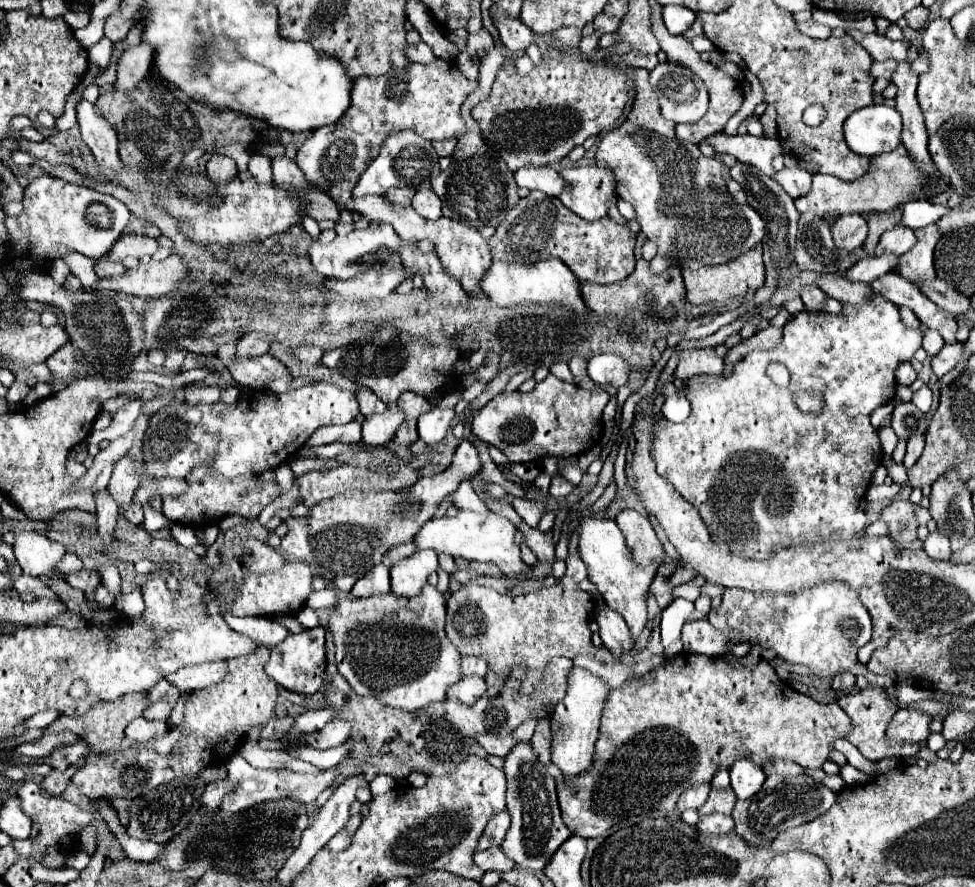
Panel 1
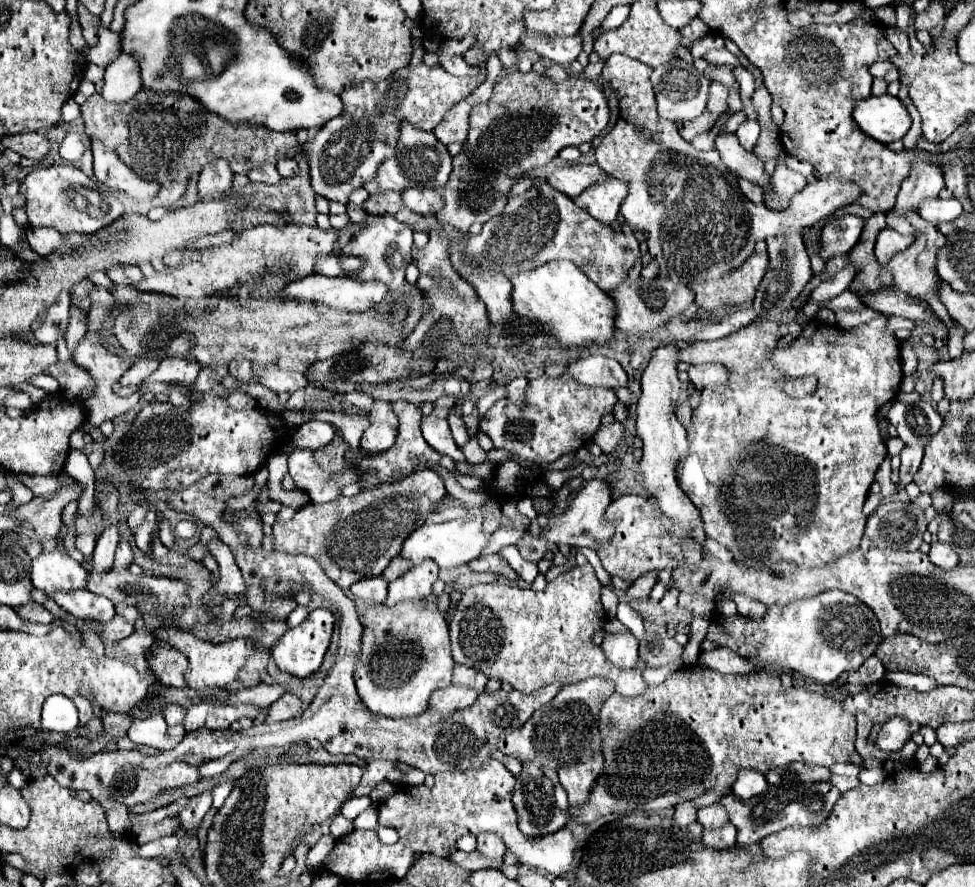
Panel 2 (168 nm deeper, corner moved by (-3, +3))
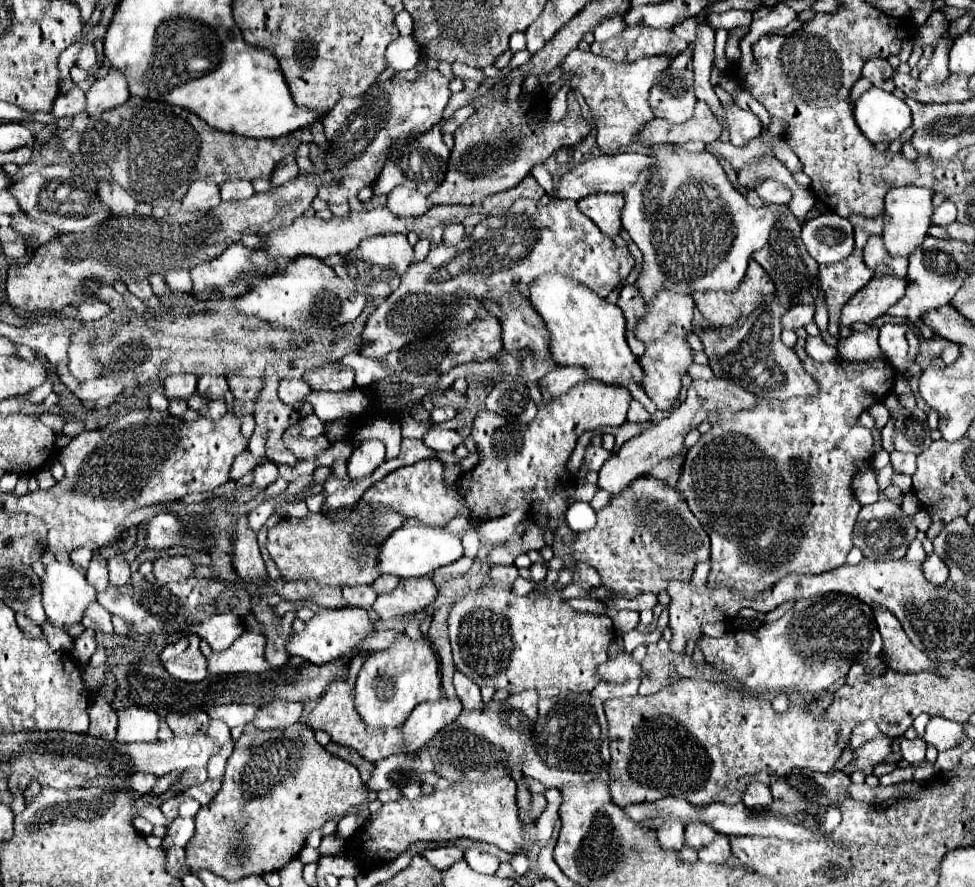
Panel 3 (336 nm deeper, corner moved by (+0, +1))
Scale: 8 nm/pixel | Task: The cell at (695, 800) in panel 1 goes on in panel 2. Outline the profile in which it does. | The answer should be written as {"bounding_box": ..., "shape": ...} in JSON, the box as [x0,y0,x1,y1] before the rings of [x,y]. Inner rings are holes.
{"bounding_box":[674,802,697,828],"shape":[[[682,802],[675,807],[674,822],[680,826],[680,828],[686,828],[690,822],[694,822],[697,819],[697,808],[690,802]]]}

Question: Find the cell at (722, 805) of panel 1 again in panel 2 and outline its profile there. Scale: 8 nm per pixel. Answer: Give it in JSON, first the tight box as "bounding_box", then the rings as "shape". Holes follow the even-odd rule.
{"bounding_box":[698,802,728,828],"shape":[[[718,802],[712,806],[700,808],[698,810],[698,822],[702,824],[702,828],[722,828],[728,824],[726,810],[722,810],[722,806],[718,806]]]}

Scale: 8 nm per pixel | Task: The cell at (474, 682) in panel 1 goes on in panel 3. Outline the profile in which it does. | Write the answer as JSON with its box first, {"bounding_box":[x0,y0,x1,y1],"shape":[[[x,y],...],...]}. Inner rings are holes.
{"bounding_box":[403,696,463,750],"shape":[[[441,696],[437,702],[423,702],[419,704],[407,722],[403,724],[403,734],[405,734],[405,744],[411,750],[417,750],[431,740],[435,732],[445,728],[447,724],[455,722],[457,716],[461,714],[463,706],[461,700],[457,698],[447,698]]]}

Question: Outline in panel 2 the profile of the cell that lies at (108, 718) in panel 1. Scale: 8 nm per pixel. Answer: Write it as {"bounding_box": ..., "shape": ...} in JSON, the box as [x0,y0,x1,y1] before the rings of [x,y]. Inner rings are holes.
{"bounding_box":[146,641,190,688],"shape":[[[163,641],[154,644],[153,649],[146,658],[153,672],[160,676],[162,686],[178,686],[178,688],[188,686],[184,680],[184,674],[190,668],[188,658],[180,650]]]}

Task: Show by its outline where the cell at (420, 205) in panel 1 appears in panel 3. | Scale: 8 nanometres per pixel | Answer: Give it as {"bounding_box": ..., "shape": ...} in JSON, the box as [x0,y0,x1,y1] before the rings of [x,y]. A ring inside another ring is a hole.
{"bounding_box":[387,186,433,216],"shape":[[[405,186],[395,188],[387,198],[387,208],[397,216],[421,216],[433,206],[427,196]]]}

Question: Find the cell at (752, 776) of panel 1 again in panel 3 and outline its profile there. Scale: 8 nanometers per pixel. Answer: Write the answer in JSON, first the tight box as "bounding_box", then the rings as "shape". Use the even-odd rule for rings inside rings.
{"bounding_box":[743,782,771,808],"shape":[[[751,782],[745,792],[743,792],[743,804],[747,808],[755,808],[755,806],[767,806],[771,802],[771,790],[767,784],[759,784],[759,782]]]}

